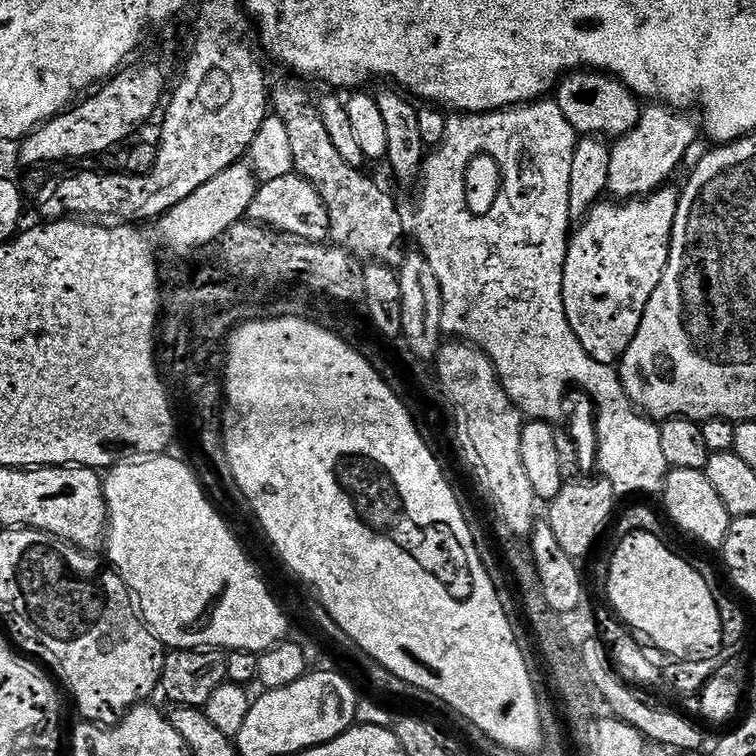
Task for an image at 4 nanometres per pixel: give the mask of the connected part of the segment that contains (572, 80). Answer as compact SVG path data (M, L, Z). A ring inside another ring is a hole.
M577 70L567 73L555 89L554 99L566 122L570 122L572 129L581 137L625 136L634 130L634 126L638 126L642 115L642 104L636 93L631 92L619 77L610 76L603 70Z

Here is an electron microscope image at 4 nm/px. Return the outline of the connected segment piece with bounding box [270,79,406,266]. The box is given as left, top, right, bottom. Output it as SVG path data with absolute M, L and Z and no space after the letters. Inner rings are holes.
M299 79L296 80L288 80L271 89L270 108L284 123L284 133L288 135L292 147L295 171L311 181L322 194L330 214L331 243L340 245L365 262L399 266L406 255L406 224L404 228L395 198L382 185L375 184L367 176L367 171L350 166L350 162L338 154L334 142L330 142L330 134L326 134L319 107L314 100L312 104L307 90L299 84Z

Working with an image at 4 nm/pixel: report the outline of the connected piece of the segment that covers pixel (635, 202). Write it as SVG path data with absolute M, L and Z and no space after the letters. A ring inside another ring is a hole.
M665 186L648 196L612 202L616 204L601 202L588 211L588 216L577 227L580 229L571 233L562 278L562 298L566 318L590 358L609 366L619 365L630 342L634 342L646 306L654 290L658 290L658 282L662 282L662 274L668 265L679 201L680 192Z

